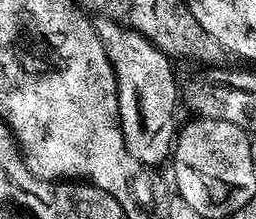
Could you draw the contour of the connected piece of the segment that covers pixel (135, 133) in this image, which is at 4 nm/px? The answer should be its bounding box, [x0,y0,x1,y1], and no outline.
[93,19,177,165]

